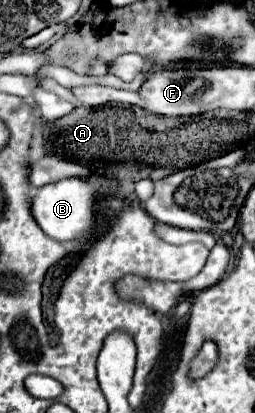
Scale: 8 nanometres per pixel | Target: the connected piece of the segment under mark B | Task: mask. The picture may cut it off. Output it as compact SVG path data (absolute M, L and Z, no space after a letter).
M70 178L70 180L60 180L54 184L46 184L38 190L34 190L32 198L32 212L40 228L54 240L58 242L72 242L72 240L82 240L86 238L94 224L96 224L96 200L94 200L96 188L84 180L84 178Z

